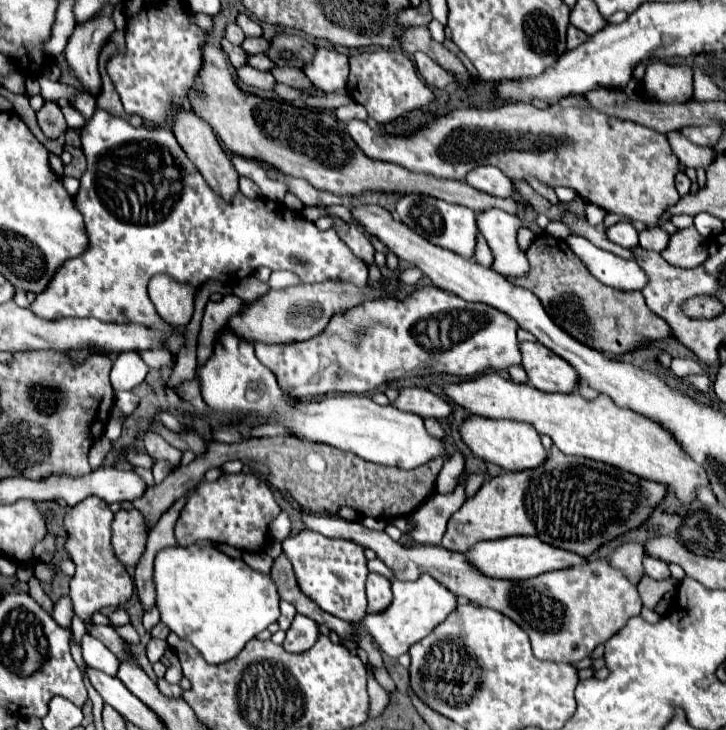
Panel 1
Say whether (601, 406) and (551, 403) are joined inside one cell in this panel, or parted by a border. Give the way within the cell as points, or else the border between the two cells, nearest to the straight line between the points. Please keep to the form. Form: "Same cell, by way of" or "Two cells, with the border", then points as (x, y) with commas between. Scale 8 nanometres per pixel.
Same cell, by way of (576, 403)

